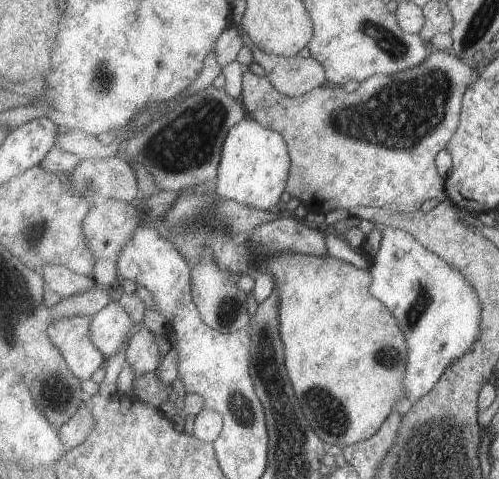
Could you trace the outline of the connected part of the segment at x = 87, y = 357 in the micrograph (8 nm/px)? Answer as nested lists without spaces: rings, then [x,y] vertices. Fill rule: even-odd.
[[[74,315],[69,317],[62,317],[54,323],[50,323],[49,335],[52,343],[58,348],[64,359],[66,359],[72,373],[78,377],[78,379],[91,379],[92,373],[100,367],[104,367],[107,363],[107,356],[92,343],[92,335],[90,335],[90,329],[92,329],[92,315]]]

